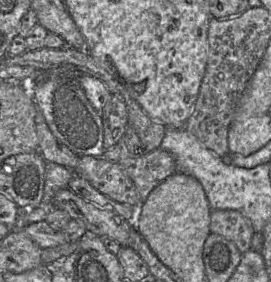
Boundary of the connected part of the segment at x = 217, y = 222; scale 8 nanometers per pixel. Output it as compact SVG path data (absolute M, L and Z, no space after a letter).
M212 210L210 233L219 234L232 241L241 253L251 249L255 233L251 222L237 210Z

